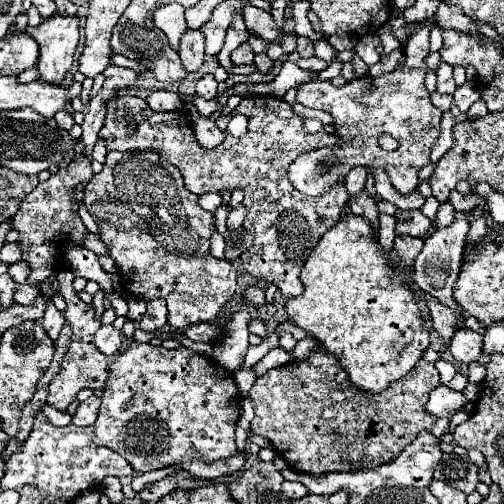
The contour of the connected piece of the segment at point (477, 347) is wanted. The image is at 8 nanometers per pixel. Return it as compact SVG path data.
M467 327L459 329L459 333L455 333L455 337L449 343L449 351L459 363L477 361L479 355L481 355L481 347L483 347L481 335L471 331L471 329L467 329Z

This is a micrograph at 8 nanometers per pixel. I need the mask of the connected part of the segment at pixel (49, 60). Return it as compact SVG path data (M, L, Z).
M53 15L37 29L31 29L29 35L39 45L39 79L61 85L73 65L73 53L79 41L79 19Z

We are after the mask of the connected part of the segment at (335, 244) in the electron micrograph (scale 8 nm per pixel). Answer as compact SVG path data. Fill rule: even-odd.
M347 213L321 237L317 247L307 257L301 269L301 283L305 287L305 293L291 297L285 303L289 319L307 331L307 337L319 341L321 351L335 355L339 365L343 365L347 377L361 391L373 395L385 391L393 381L407 375L429 347L429 331L423 327L423 317L413 291L405 287L393 273L399 271L393 269L391 255L379 247L371 225L363 217Z

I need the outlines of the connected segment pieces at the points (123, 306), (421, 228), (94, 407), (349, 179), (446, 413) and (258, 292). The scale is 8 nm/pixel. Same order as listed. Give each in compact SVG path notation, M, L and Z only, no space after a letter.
M103 291L103 295L105 295L105 299L111 303L111 307L115 309L115 313L117 313L119 317L125 317L125 315L127 315L127 301L125 301L121 295L107 293L107 291Z
M419 209L417 211L409 211L409 219L407 221L401 221L397 219L395 223L395 235L397 237L403 237L403 235L411 235L411 237L423 237L429 229L431 229L431 223Z
M91 395L87 401L83 401L77 409L77 413L73 415L73 423L75 425L93 425L95 419L97 419L97 411L99 411L99 405L101 405L101 399L97 395Z
M355 167L347 177L345 177L345 187L347 187L347 193L349 193L349 201L351 197L357 197L361 191L363 191L363 185L365 185L365 179L367 179L367 171L361 167Z
M439 385L431 391L425 409L435 417L453 417L453 413L463 409L465 403L467 403L467 397L463 393L455 393L447 385Z
M247 287L245 289L245 299L251 301L253 305L263 305L265 303L265 291L261 287Z

